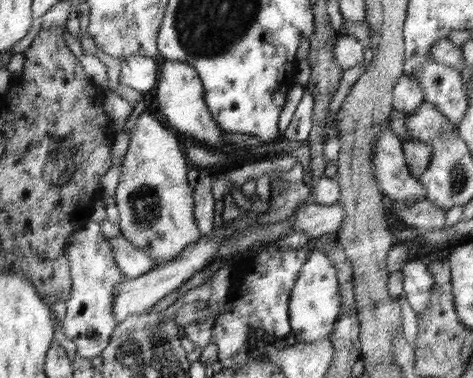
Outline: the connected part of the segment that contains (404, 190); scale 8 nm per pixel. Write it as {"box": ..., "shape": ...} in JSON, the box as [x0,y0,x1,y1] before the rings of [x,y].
{"box":[374,129,427,204],"shape":[[[390,129],[378,135],[374,166],[382,193],[394,202],[410,204],[427,197],[421,179],[414,177],[408,167],[403,141]]]}

